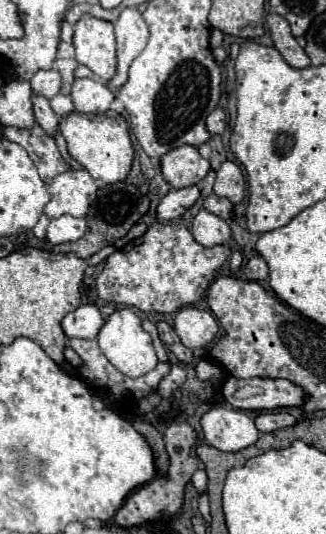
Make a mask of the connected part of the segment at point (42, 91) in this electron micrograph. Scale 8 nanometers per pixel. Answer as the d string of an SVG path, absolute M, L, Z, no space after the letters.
M40 70L30 78L30 86L36 96L50 100L60 92L60 74L56 70Z

